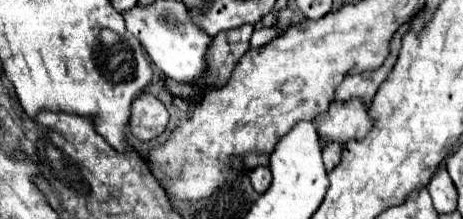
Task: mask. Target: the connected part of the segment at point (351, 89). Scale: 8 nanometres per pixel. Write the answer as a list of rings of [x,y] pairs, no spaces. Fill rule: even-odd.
[[[405,24],[397,36],[393,38],[391,42],[391,54],[389,58],[385,60],[385,64],[379,68],[379,70],[373,70],[373,72],[363,72],[363,74],[355,74],[355,76],[347,76],[347,80],[343,80],[337,88],[337,100],[349,100],[351,96],[359,96],[363,98],[365,106],[371,106],[371,100],[377,92],[377,88],[381,86],[383,80],[387,80],[395,60],[397,60],[397,54],[399,54],[399,48],[401,48],[401,36],[405,34],[405,30],[409,28],[409,24]]]

